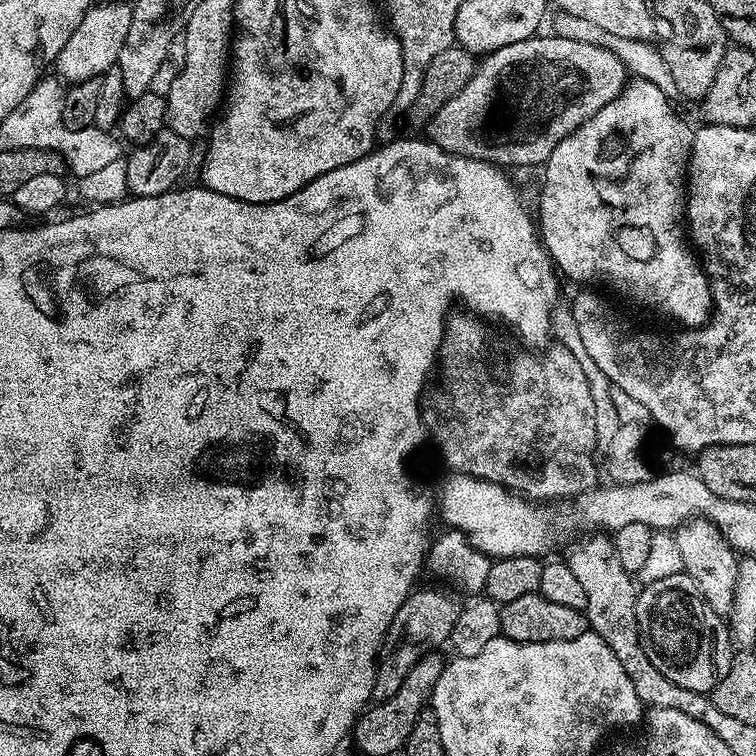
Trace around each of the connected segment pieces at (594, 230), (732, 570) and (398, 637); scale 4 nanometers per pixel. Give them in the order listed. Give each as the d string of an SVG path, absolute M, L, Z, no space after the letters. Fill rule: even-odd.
M632 78L625 83L624 89L602 110L594 114L574 134L562 138L558 146L554 146L554 154L542 166L544 185L540 188L540 220L538 216L538 231L540 239L544 241L544 249L552 257L552 263L561 273L564 272L572 280L600 280L609 276L612 284L624 296L629 296L636 304L644 308L653 308L664 316L673 316L681 320L684 328L701 328L712 311L712 291L708 285L701 261L694 255L690 247L689 237L686 235L686 177L688 175L688 160L692 156L693 125L688 125L678 113L672 109L669 93L658 90L654 82Z
M695 518L680 525L674 532L678 554L682 557L682 566L690 578L704 595L704 601L717 614L727 617L732 611L734 590L736 589L736 574L738 571L738 552L728 545L728 540L711 521Z
M417 587L409 592L406 602L398 606L398 614L394 614L394 622L390 622L390 630L386 630L386 638L380 647L380 655L376 657L376 677L372 700L379 702L390 698L406 674L414 670L414 666L427 652L443 649L448 644L450 634L454 630L454 622L458 622L462 604L458 599L447 596L440 588Z

